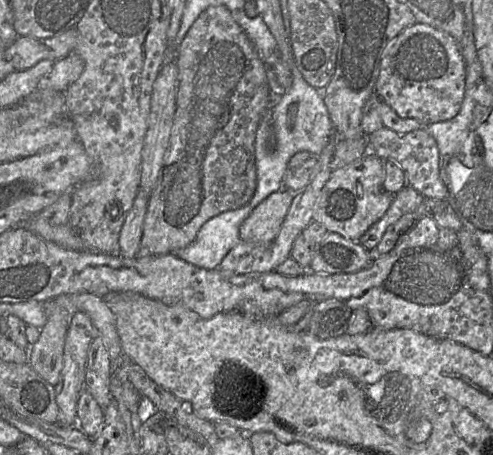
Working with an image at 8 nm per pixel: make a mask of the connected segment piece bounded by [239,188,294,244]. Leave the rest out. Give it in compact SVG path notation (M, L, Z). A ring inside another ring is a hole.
M282 188L258 204L239 228L240 241L258 244L272 242L280 232L294 193Z

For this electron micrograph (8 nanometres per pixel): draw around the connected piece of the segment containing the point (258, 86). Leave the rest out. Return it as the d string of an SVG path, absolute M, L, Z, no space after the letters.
M211 6L199 15L179 44L176 63L176 111L159 181L149 197L138 256L175 254L184 249L210 218L246 205L257 186L256 133L271 106L271 94L264 60L253 43L225 6Z

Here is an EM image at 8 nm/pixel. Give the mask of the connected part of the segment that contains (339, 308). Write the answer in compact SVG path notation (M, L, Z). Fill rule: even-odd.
M329 298L314 303L292 329L319 339L329 339L344 334L353 310L344 302Z

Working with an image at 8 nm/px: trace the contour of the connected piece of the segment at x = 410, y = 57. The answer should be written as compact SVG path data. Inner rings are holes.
M415 22L386 48L375 91L402 118L414 118L429 126L456 116L465 95L464 59L452 37L430 25Z

